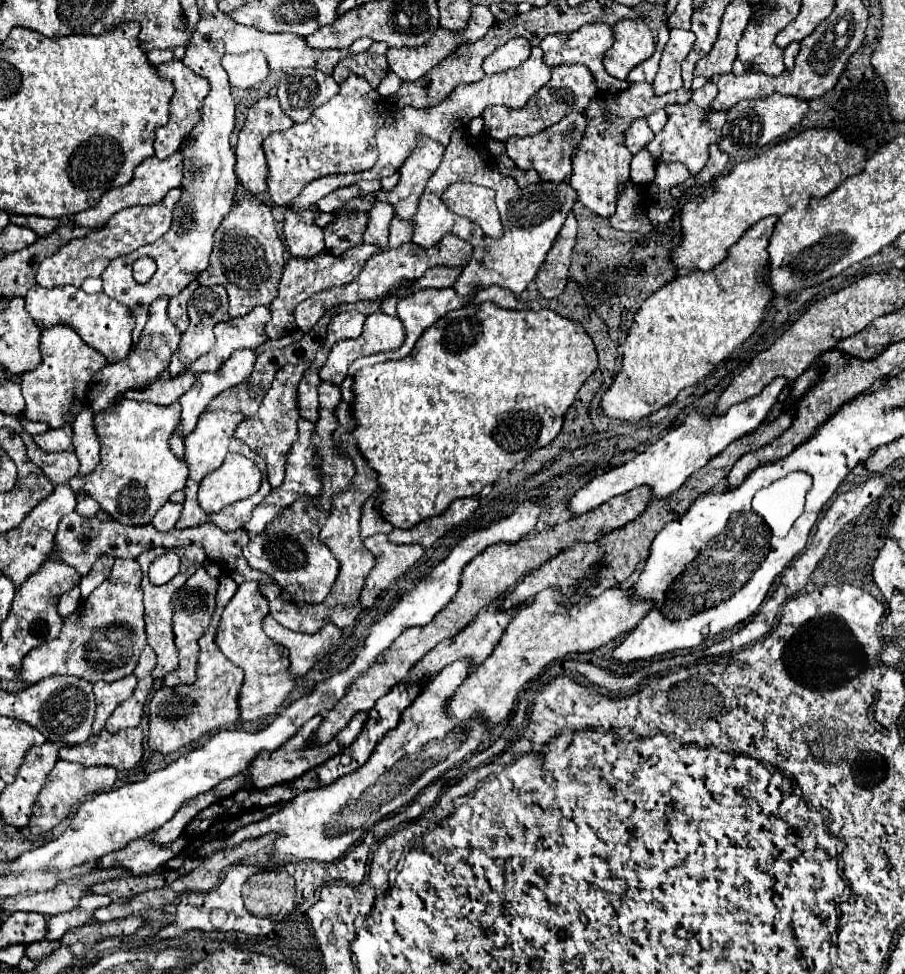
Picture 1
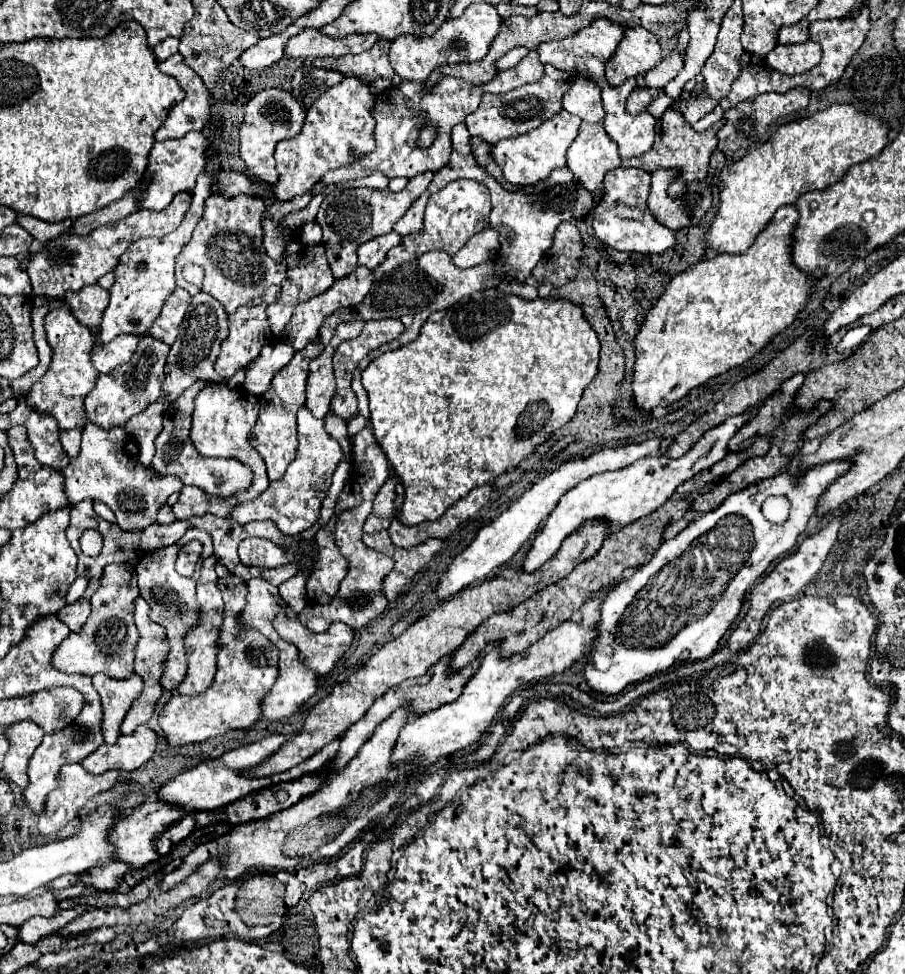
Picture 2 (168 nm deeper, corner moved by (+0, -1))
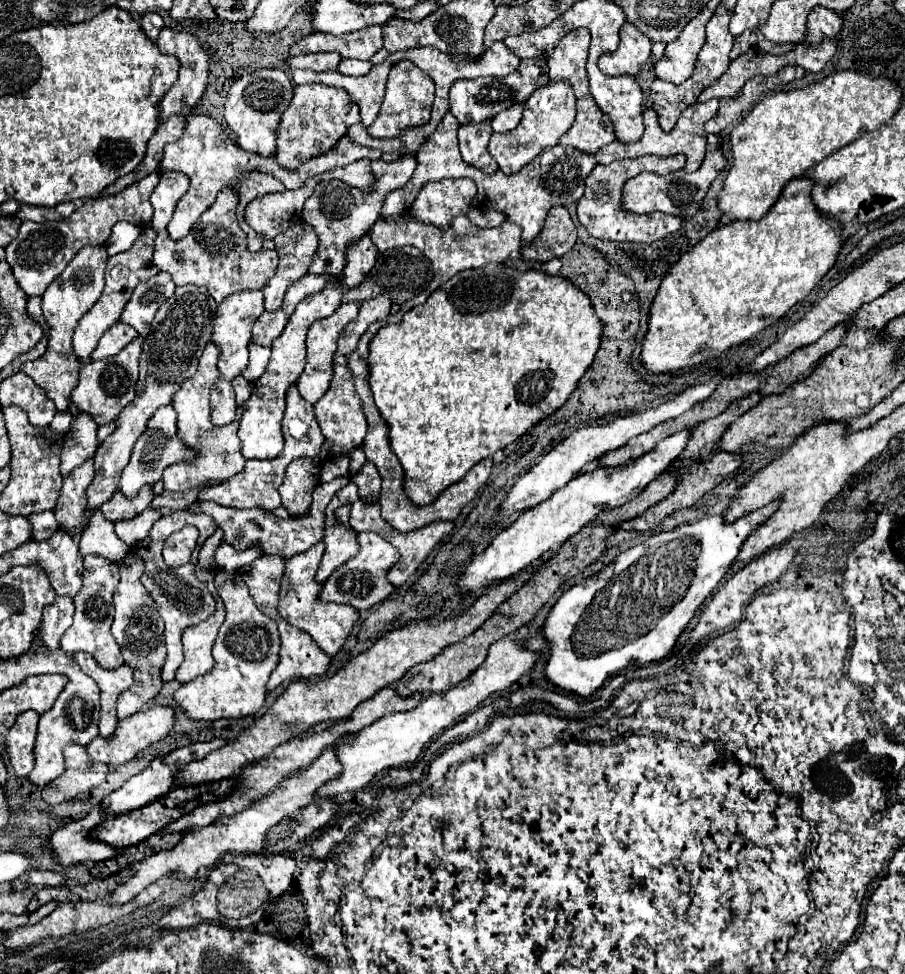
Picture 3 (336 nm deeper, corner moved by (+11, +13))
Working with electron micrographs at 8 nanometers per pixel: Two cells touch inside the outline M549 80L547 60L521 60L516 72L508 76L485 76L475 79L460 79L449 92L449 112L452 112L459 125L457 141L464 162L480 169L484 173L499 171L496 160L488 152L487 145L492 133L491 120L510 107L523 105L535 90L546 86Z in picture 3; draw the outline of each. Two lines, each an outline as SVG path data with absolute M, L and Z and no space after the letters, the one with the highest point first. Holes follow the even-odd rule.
M521 60L516 72L508 76L485 76L475 79L460 79L449 92L449 112L452 112L459 127L468 124L489 123L494 117L509 110L510 107L523 105L535 90L546 86L549 80L547 60Z
M489 123L468 124L457 130L457 141L464 162L480 169L484 173L499 171L496 160L488 152L487 145L492 128Z

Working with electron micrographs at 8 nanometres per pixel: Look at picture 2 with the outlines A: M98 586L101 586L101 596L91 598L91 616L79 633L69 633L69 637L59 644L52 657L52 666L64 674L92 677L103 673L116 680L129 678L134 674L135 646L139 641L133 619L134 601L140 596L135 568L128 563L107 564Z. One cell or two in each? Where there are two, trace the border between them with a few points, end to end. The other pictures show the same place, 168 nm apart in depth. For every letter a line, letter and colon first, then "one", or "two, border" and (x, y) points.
A: one

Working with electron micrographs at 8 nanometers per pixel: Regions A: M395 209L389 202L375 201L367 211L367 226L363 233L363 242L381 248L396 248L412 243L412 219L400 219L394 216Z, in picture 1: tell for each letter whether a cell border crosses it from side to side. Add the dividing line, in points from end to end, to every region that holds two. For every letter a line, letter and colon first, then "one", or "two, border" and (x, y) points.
A: two, border (394, 216), (388, 225), (387, 246)

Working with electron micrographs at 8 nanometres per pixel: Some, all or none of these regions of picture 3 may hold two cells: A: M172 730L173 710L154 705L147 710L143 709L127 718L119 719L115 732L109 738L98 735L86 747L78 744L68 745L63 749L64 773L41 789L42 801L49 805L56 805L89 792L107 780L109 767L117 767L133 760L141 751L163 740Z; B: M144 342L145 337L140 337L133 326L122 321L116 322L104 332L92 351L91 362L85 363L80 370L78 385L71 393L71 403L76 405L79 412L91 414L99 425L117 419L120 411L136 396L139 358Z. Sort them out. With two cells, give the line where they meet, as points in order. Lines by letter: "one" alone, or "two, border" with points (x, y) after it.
A: two, border (86, 747), (85, 751), (90, 759), (103, 762), (109, 766)
B: two, border (138, 335), (118, 353), (91, 361)

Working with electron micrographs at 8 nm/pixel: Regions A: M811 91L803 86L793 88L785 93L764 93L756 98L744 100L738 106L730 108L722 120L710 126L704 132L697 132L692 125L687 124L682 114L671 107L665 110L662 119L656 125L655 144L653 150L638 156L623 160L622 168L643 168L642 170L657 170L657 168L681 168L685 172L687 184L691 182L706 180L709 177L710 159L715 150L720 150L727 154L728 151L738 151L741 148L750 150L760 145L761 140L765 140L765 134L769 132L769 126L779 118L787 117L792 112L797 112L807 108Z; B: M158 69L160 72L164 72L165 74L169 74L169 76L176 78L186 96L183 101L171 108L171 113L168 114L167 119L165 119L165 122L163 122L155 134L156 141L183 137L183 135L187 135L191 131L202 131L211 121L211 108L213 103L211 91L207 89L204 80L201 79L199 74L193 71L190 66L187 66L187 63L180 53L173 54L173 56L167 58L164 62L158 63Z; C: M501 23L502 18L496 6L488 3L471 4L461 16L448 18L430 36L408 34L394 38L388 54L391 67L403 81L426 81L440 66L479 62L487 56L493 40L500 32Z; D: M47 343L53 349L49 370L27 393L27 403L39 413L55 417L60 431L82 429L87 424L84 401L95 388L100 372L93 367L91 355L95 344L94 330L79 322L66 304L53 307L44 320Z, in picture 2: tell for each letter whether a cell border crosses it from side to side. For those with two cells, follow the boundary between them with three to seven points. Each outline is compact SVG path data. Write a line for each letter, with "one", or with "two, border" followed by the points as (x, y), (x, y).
A: two, border (725, 117), (725, 122), (716, 134), (718, 139), (717, 147)
B: one
C: one
D: one

